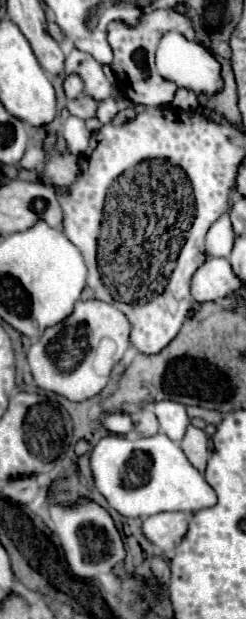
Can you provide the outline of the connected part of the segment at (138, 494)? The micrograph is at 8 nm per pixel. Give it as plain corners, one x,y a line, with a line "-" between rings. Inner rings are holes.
109,434
95,444
89,464
97,490
125,518
143,518
159,512
197,512
217,504
213,488
189,464
179,444
165,434
137,440

